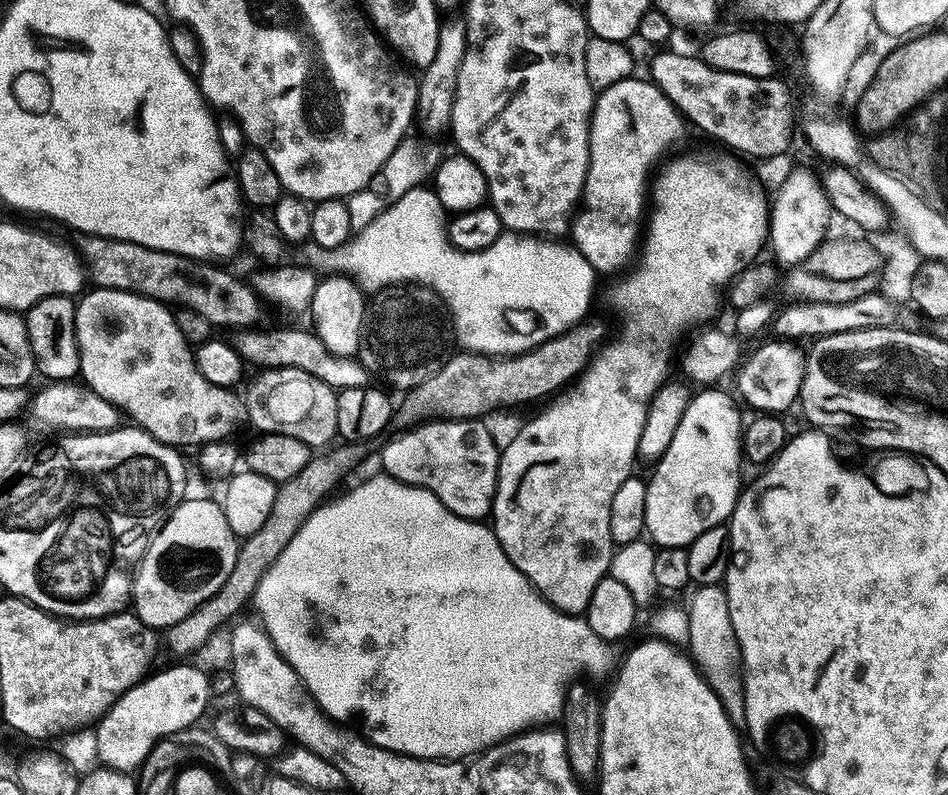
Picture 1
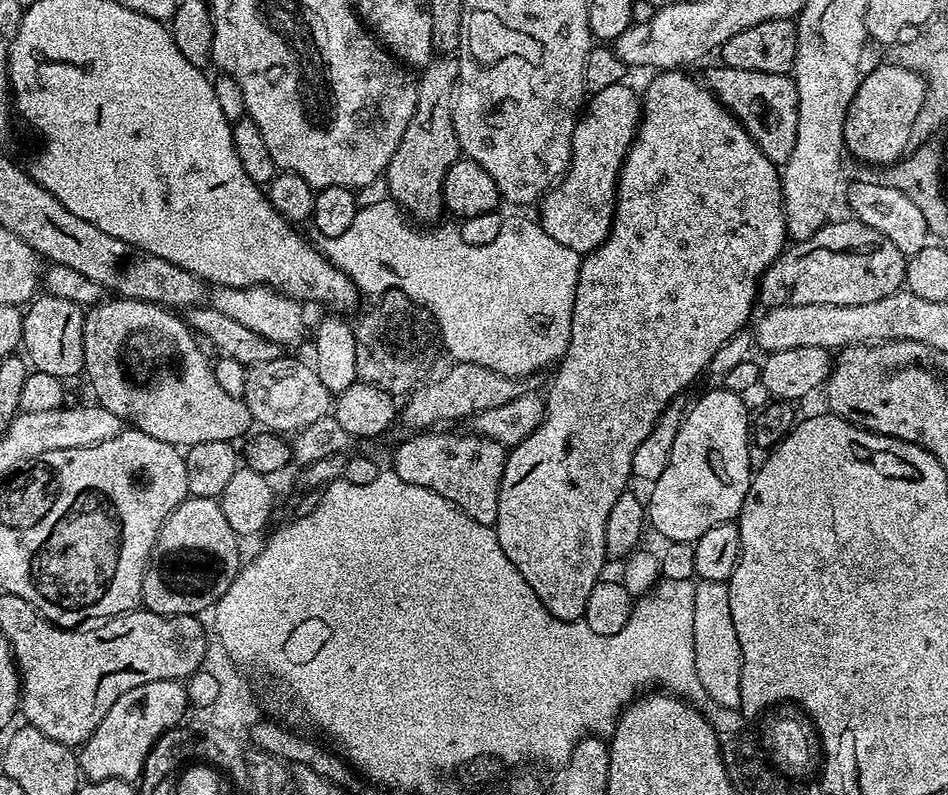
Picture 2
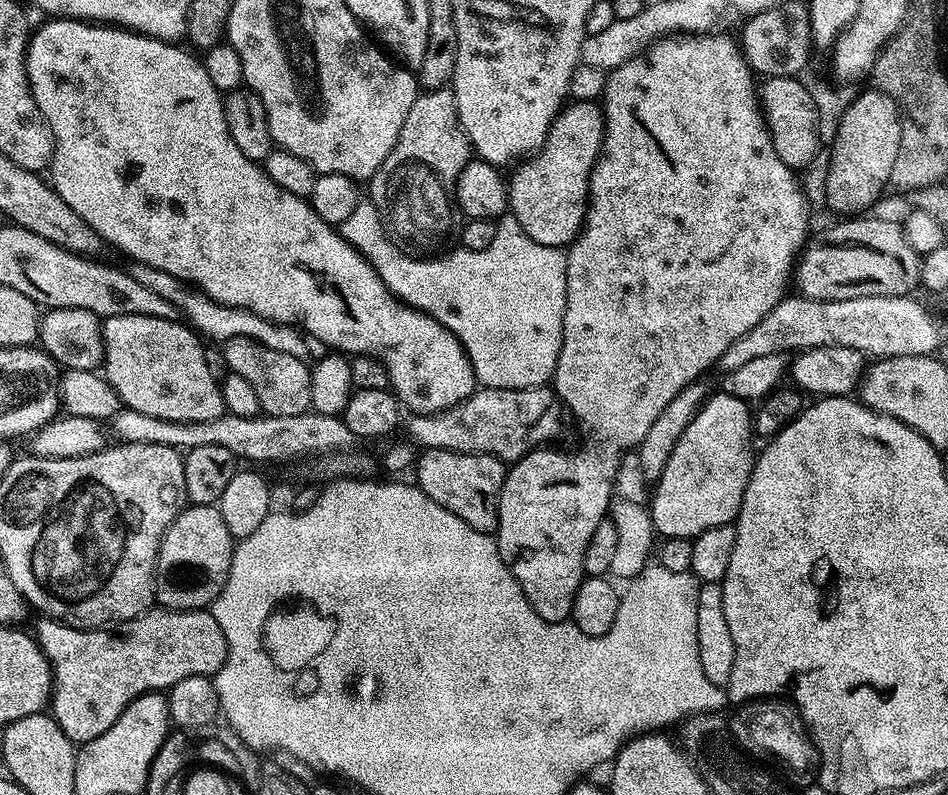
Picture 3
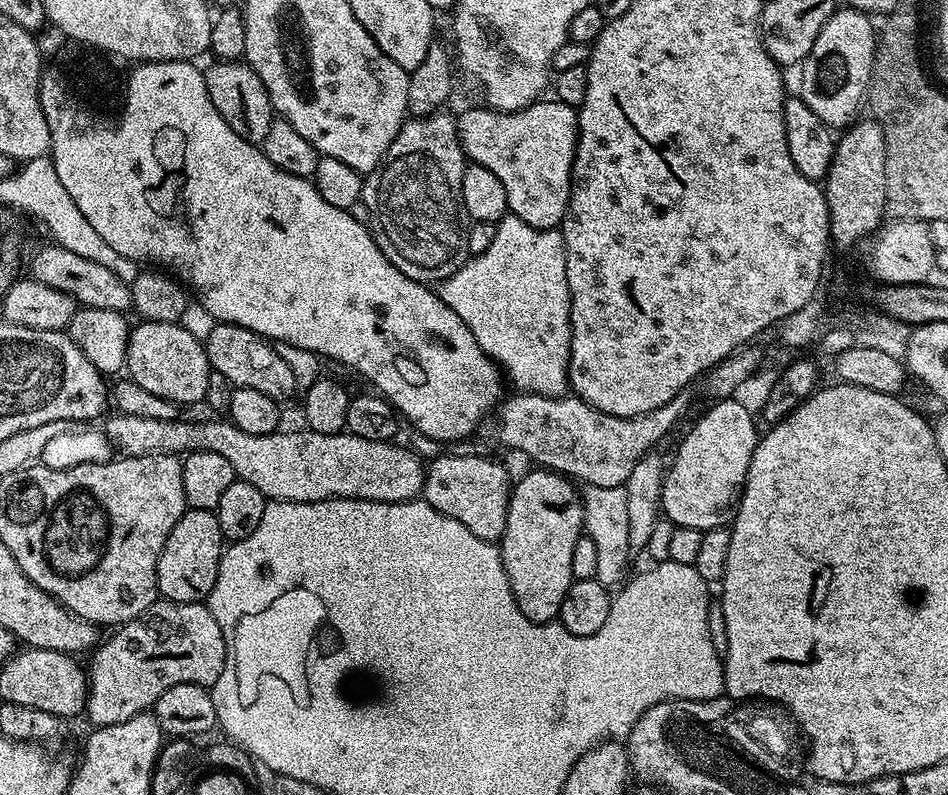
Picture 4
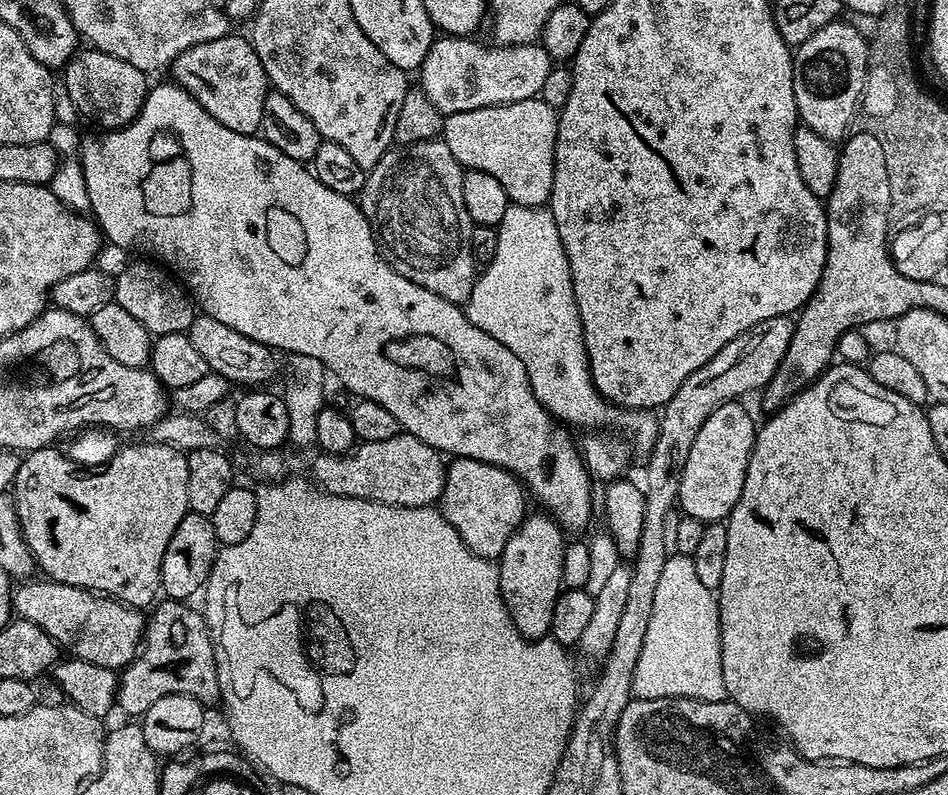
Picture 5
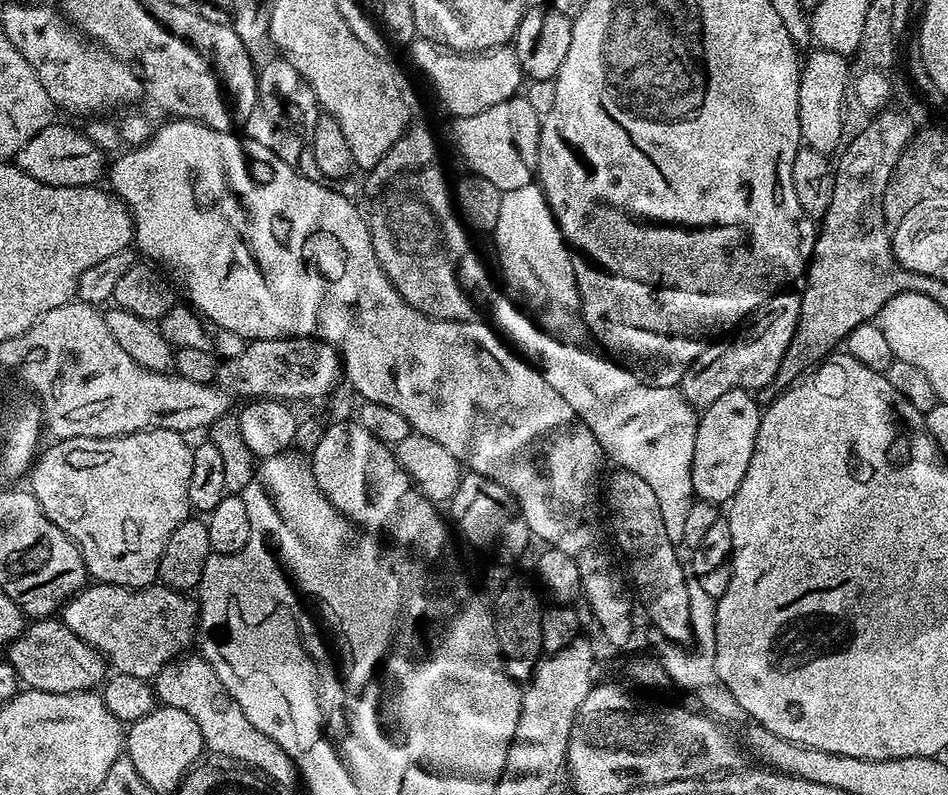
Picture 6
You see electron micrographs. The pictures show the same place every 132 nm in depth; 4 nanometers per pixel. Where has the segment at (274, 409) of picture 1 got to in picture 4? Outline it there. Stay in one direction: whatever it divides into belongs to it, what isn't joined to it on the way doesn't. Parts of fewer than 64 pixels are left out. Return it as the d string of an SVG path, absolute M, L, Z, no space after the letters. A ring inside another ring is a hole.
M216 322L202 343L208 355L209 369L224 375L235 387L258 390L277 402L284 402L287 396L297 395L293 371L287 366L285 359L265 337L251 332L249 328Z

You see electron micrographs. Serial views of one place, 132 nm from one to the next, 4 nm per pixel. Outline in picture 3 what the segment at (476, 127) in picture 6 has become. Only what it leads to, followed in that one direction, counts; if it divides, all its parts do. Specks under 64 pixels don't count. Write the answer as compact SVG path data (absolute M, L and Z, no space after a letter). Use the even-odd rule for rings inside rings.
M578 100L560 109L550 127L542 147L535 154L529 155L519 165L520 169L507 181L508 207L510 215L516 219L542 246L554 246L563 249L575 240L584 225L584 213L588 211L588 181L592 179L592 167L600 157L600 147L604 141L604 110L597 101Z

